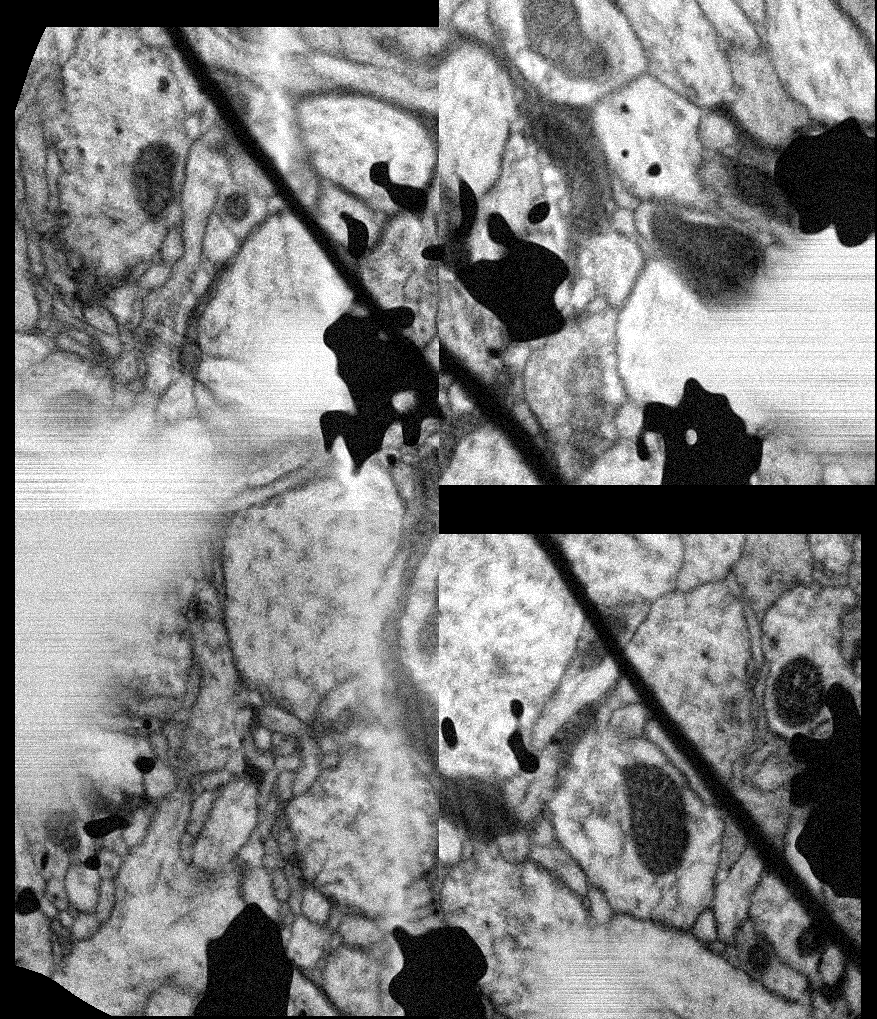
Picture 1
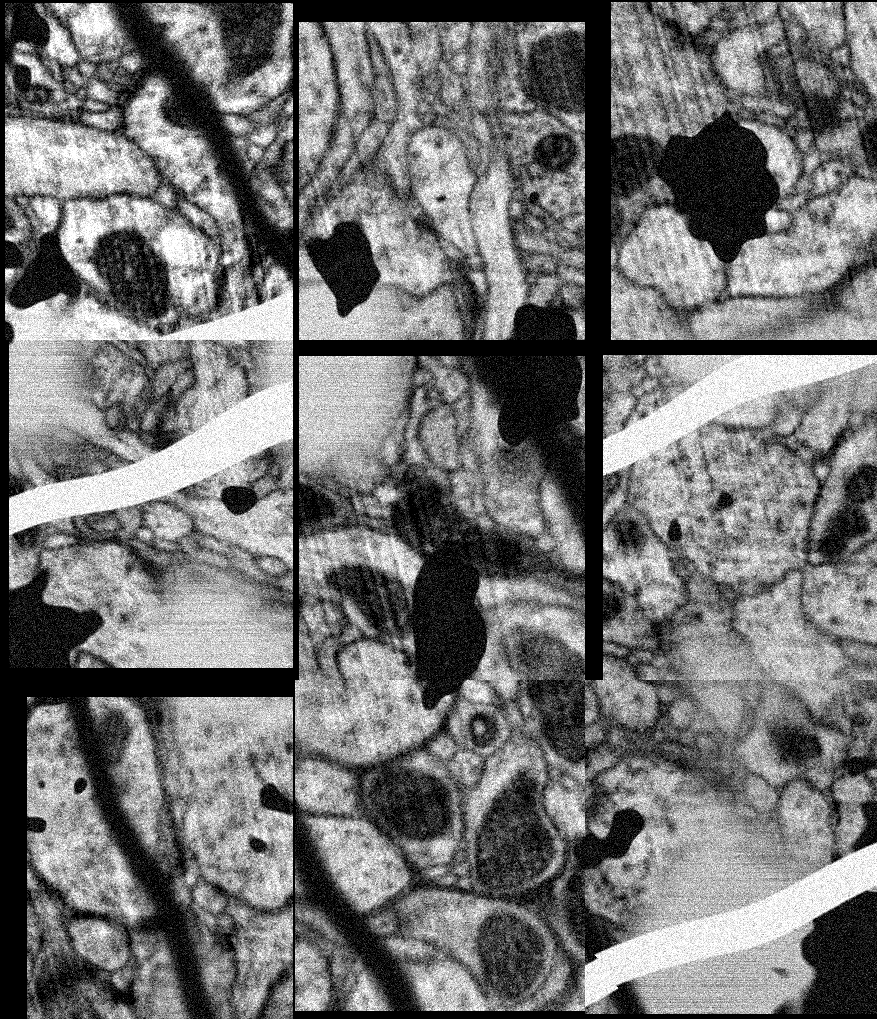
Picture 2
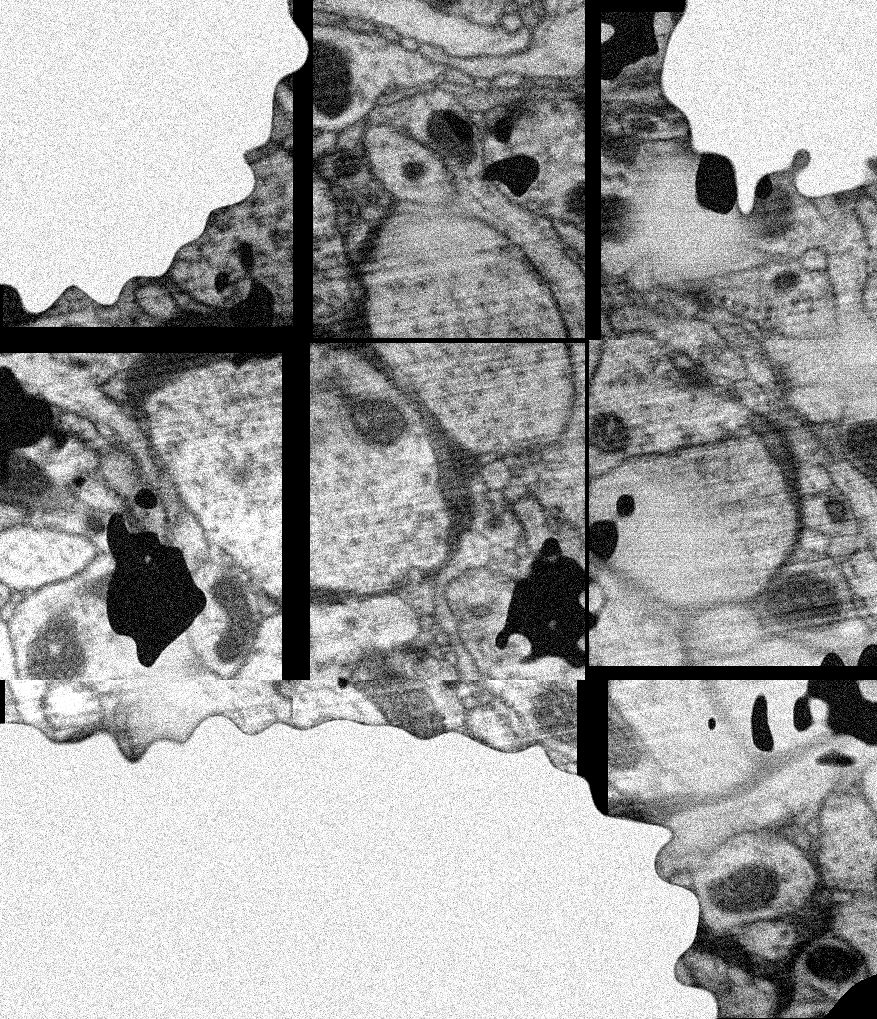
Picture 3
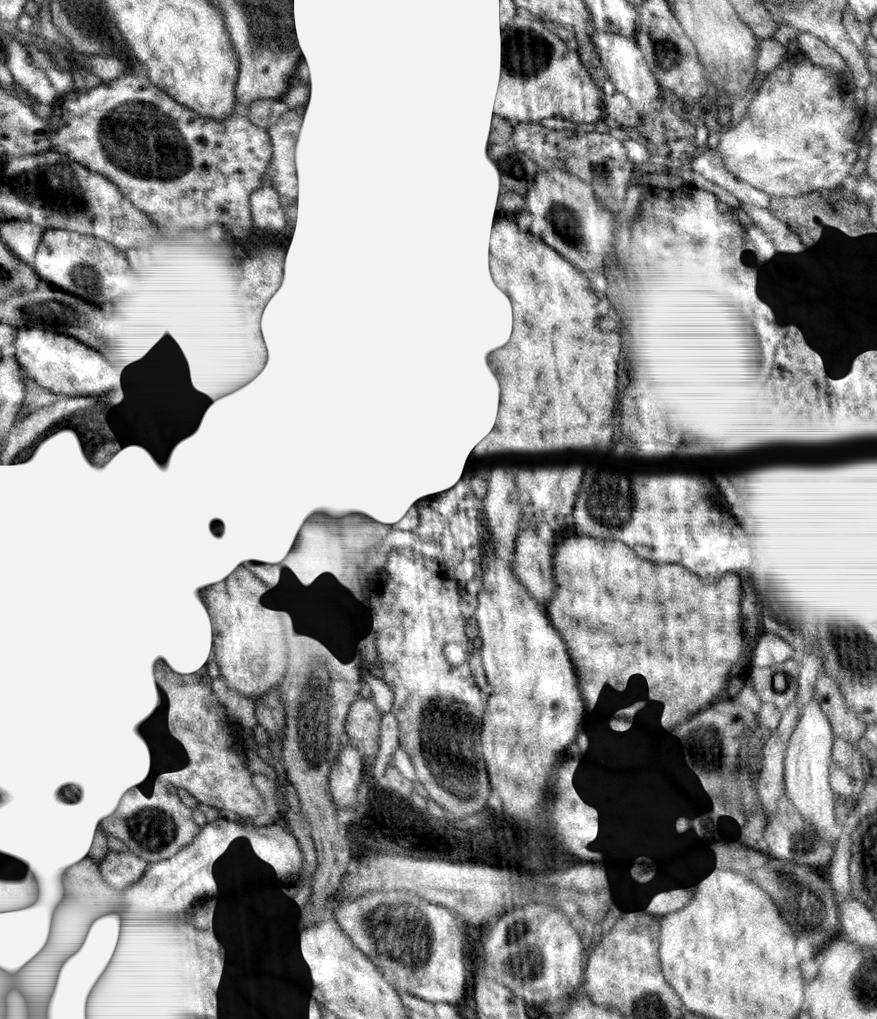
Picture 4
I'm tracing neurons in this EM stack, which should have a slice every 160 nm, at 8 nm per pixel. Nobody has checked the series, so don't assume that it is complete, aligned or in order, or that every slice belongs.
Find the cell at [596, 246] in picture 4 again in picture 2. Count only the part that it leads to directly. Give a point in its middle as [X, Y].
[804, 814]

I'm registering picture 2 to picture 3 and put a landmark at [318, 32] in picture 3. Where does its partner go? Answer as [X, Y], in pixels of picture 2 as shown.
[809, 690]

